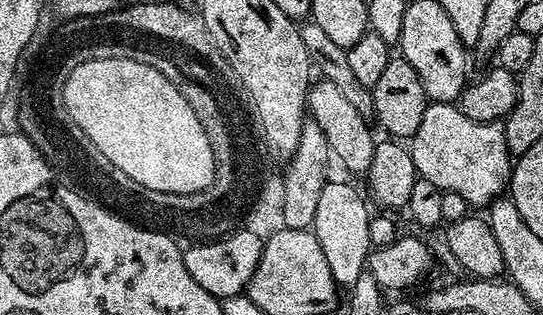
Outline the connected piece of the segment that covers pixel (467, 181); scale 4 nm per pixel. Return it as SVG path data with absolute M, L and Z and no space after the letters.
M428 102L425 117L421 117L421 125L417 125L417 133L409 140L409 150L418 178L433 181L433 185L437 185L443 191L461 193L461 197L472 208L486 208L508 190L513 156L507 150L503 123L473 121L469 117L465 117L465 113L455 103Z

